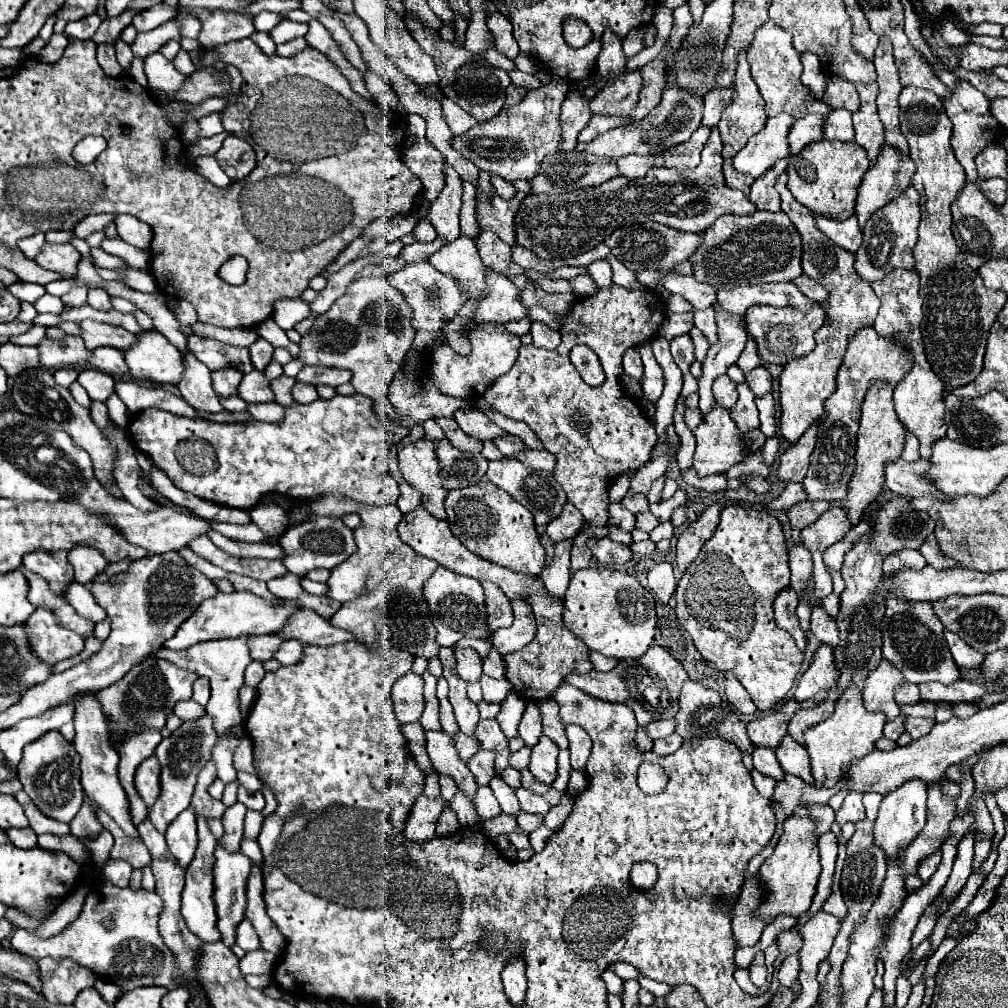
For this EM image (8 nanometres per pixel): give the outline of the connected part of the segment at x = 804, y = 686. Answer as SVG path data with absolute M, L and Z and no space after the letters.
M820 645L818 651L814 653L814 659L812 659L808 671L800 677L800 681L796 685L794 699L806 701L806 699L812 699L822 689L834 689L836 677L838 677L838 669L834 669L832 647Z

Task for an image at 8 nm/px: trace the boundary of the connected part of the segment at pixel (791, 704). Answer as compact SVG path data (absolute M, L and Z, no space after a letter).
M788 701L788 703L784 703L784 707L780 711L750 721L748 723L750 741L754 745L766 745L766 747L774 749L780 743L780 739L784 737L784 725L788 723L796 705L800 707L800 703L796 703L796 701Z

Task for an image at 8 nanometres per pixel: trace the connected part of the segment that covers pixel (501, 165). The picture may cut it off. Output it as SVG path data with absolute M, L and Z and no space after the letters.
M553 77L548 85L528 91L522 103L502 109L490 121L470 129L470 133L456 135L452 145L482 171L500 175L506 181L530 181L538 175L544 157L562 153L562 127L558 117L560 105L566 99L566 91L569 91L568 81Z

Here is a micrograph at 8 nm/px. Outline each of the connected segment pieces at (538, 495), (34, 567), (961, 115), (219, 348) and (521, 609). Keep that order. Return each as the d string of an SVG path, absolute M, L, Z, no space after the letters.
M498 459L498 461L490 461L488 465L488 473L486 477L500 489L504 489L506 493L510 493L518 503L522 503L532 515L538 527L548 525L554 517L560 515L562 505L566 503L566 493L562 489L560 483L556 483L552 479L552 473L546 471L534 471L530 467L526 467L524 463L520 463L518 459Z
M66 549L26 553L24 567L50 581L50 589L56 589L56 593L62 593L62 589L74 579L74 567L68 561Z
M958 79L954 95L950 99L944 101L944 109L950 117L950 121L954 123L954 131L952 131L952 149L954 155L958 159L958 163L964 167L966 171L966 179L968 181L976 181L976 165L974 165L974 157L988 145L994 143L1000 137L1000 127L996 123L996 119L990 115L990 101L986 95L982 95L978 89L974 89L968 81Z
M192 333L188 337L188 349L210 371L234 367L242 373L250 373L254 369L252 361L250 361L250 353L246 347L232 347L232 345L222 343L222 341L206 339L206 337Z
M514 599L512 609L514 609L514 623L508 629L496 631L492 637L492 643L502 657L522 649L536 635L536 621L532 619L530 605L524 599Z

